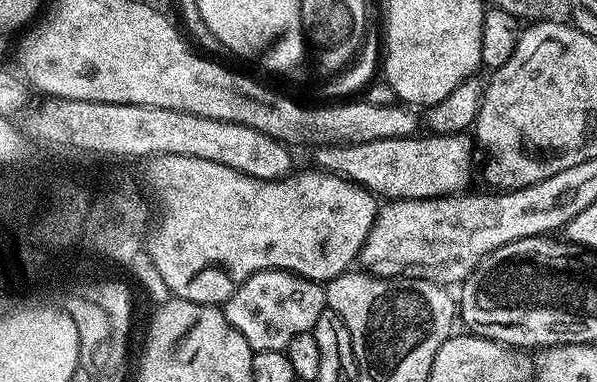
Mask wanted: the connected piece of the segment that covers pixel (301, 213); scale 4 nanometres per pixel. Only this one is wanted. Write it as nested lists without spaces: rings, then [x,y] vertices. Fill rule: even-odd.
[[[157,156],[150,161],[149,169],[154,173],[155,192],[161,198],[161,208],[164,211],[162,220],[163,229],[154,233],[150,238],[155,244],[150,247],[153,254],[153,266],[157,266],[161,278],[165,278],[165,286],[169,286],[172,297],[198,304],[215,305],[215,284],[207,284],[207,268],[215,268],[215,264],[223,264],[231,276],[244,276],[247,280],[254,272],[264,272],[270,268],[282,268],[284,272],[296,272],[310,280],[326,282],[337,278],[341,273],[348,271],[358,261],[359,252],[363,248],[369,230],[375,224],[375,215],[379,213],[380,201],[374,192],[346,180],[344,176],[337,176],[334,172],[314,170],[315,172],[292,171],[280,180],[262,180],[253,178],[249,174],[241,174],[229,166],[221,166],[217,162],[205,162],[205,158],[185,158],[184,156]]]

